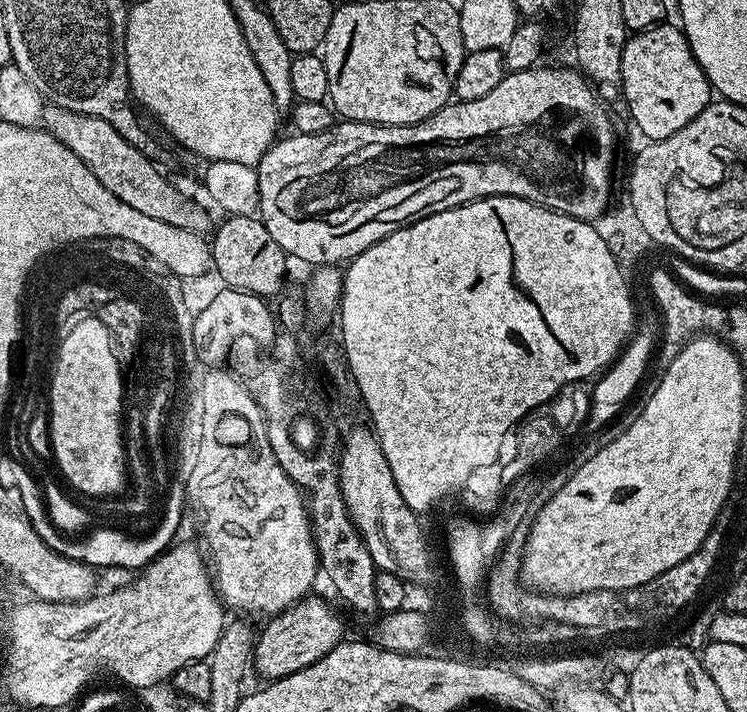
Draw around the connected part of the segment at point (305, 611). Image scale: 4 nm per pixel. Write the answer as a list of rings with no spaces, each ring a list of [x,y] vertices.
[[[317,594],[309,595],[298,604],[286,609],[278,616],[271,617],[264,629],[259,629],[254,649],[254,668],[261,672],[265,681],[281,680],[306,666],[314,666],[334,646],[345,639],[344,620]]]

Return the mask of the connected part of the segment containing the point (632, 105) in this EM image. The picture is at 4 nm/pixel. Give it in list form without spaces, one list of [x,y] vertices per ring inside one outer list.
[[[668,23],[631,33],[622,50],[622,100],[628,103],[628,112],[637,130],[648,136],[644,138],[649,141],[678,134],[682,126],[702,114],[714,96],[714,89],[702,66],[698,66],[683,31],[675,23]]]

